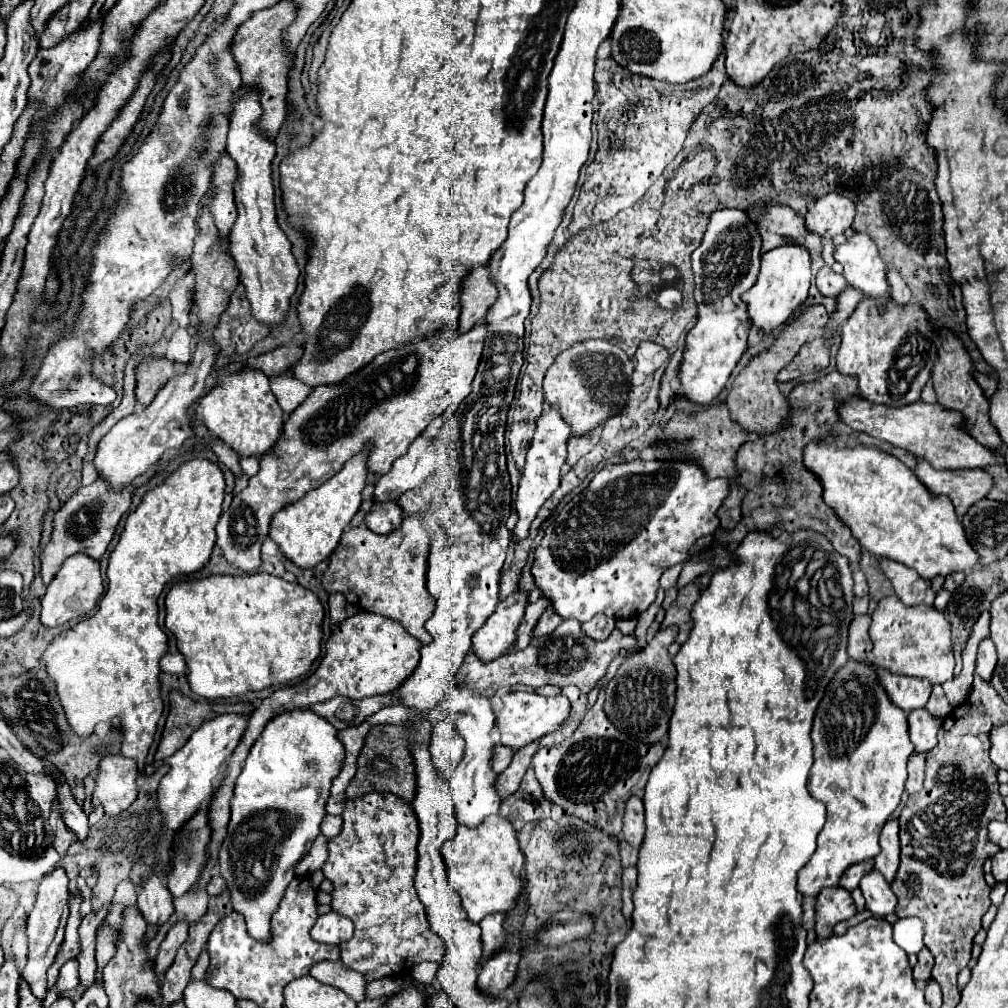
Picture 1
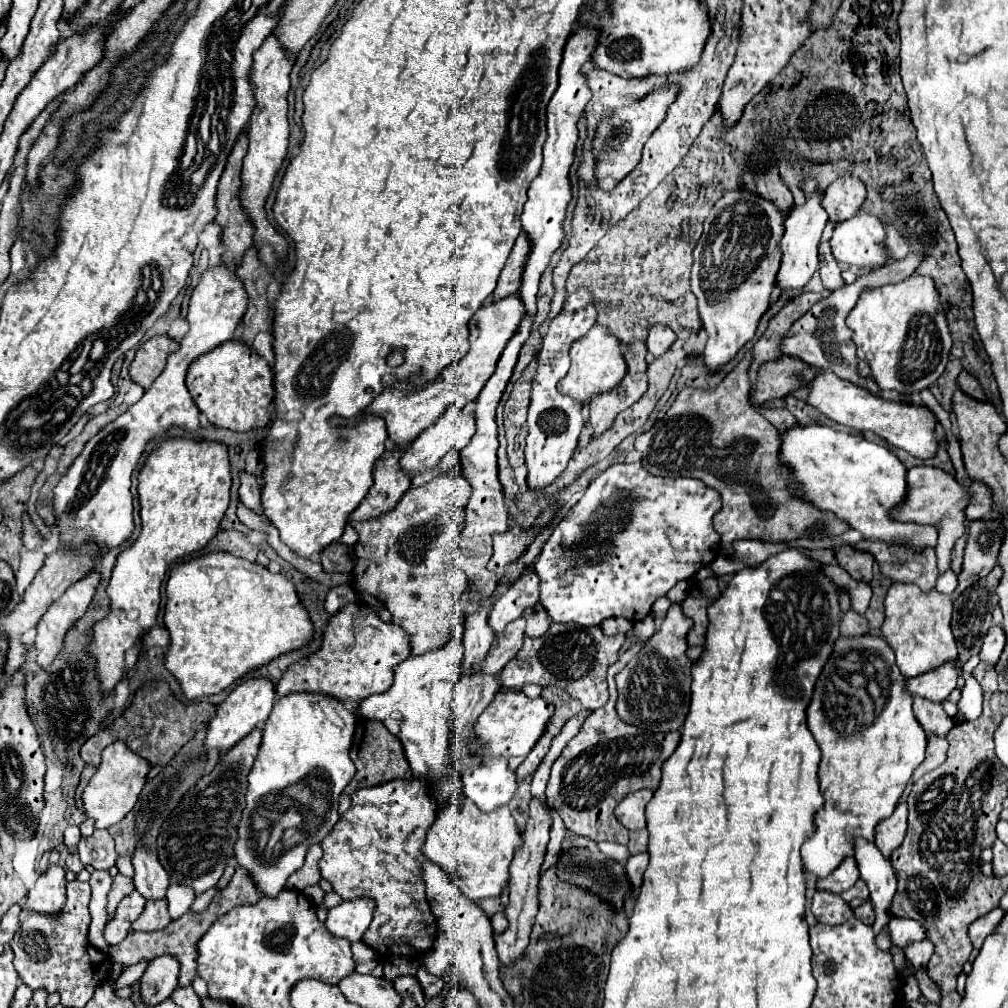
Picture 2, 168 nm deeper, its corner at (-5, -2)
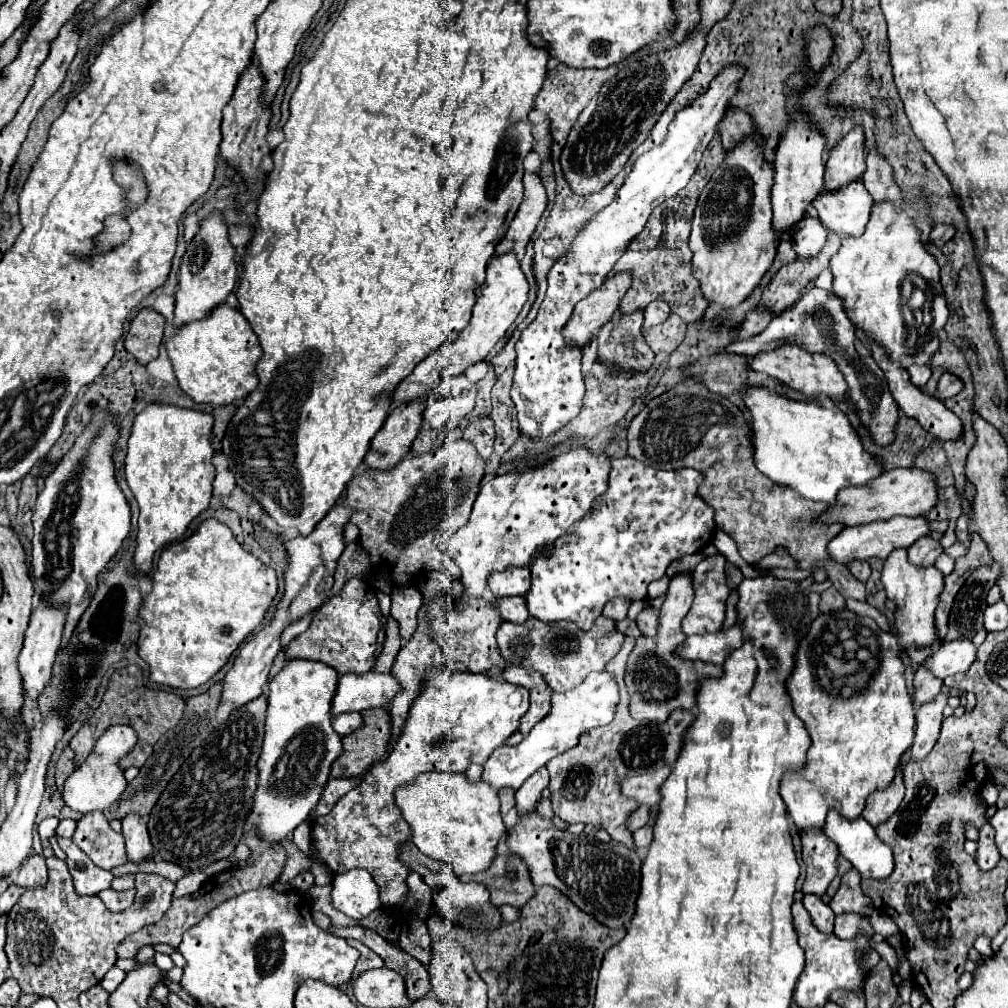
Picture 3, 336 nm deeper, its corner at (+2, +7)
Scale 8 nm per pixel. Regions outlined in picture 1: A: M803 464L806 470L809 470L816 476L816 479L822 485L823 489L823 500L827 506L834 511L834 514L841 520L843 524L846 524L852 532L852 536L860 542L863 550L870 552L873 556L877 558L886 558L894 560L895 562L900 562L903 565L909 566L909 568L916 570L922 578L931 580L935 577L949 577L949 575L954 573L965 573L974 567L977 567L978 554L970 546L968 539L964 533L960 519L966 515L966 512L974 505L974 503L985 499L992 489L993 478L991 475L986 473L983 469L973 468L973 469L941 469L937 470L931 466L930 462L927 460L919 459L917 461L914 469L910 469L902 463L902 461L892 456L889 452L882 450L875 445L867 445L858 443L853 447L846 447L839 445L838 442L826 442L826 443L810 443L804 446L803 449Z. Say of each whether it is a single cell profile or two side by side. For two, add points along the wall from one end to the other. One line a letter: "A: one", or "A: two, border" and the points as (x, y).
A: two, border (913, 469), (913, 473), (930, 491), (938, 495), (943, 494), (949, 499), (959, 520)

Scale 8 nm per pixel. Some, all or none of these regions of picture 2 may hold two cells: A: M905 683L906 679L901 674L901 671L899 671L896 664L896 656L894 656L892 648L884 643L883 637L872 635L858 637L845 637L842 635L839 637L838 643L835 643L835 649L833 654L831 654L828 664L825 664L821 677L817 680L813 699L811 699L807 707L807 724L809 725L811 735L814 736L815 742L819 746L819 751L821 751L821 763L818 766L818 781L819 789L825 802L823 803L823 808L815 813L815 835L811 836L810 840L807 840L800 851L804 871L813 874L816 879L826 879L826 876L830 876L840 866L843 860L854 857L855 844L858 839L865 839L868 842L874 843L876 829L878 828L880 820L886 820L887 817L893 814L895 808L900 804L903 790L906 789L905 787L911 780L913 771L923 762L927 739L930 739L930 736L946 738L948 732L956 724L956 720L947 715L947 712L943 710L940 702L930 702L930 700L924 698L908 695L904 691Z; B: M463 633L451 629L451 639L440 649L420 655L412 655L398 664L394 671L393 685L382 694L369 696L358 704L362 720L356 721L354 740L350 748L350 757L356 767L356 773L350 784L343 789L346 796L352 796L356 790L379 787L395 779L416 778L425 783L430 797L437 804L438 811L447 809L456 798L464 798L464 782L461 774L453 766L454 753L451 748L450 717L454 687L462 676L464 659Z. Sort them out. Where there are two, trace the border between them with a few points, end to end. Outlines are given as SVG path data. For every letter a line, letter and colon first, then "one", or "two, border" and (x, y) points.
A: two, border (913, 697), (911, 709), (914, 718), (927, 738)
B: two, border (363, 718), (380, 721), (399, 740), (405, 758), (408, 761), (412, 777)

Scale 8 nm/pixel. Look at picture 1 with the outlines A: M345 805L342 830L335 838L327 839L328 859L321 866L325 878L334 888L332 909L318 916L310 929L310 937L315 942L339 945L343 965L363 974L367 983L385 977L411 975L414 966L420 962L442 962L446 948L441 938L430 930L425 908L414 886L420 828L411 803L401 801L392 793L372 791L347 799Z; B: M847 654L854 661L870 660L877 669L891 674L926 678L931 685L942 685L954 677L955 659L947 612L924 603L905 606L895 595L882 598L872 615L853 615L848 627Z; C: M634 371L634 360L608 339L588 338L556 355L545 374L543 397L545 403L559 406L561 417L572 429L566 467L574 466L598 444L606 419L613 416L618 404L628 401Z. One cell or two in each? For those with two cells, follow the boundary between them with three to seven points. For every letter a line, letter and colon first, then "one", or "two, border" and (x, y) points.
A: two, border (331, 910), (337, 910), (344, 914), (353, 923), (353, 934), (339, 945)
B: two, border (872, 615), (868, 628), (869, 638), (872, 643), (870, 659)
C: two, border (603, 422), (586, 432), (573, 435)

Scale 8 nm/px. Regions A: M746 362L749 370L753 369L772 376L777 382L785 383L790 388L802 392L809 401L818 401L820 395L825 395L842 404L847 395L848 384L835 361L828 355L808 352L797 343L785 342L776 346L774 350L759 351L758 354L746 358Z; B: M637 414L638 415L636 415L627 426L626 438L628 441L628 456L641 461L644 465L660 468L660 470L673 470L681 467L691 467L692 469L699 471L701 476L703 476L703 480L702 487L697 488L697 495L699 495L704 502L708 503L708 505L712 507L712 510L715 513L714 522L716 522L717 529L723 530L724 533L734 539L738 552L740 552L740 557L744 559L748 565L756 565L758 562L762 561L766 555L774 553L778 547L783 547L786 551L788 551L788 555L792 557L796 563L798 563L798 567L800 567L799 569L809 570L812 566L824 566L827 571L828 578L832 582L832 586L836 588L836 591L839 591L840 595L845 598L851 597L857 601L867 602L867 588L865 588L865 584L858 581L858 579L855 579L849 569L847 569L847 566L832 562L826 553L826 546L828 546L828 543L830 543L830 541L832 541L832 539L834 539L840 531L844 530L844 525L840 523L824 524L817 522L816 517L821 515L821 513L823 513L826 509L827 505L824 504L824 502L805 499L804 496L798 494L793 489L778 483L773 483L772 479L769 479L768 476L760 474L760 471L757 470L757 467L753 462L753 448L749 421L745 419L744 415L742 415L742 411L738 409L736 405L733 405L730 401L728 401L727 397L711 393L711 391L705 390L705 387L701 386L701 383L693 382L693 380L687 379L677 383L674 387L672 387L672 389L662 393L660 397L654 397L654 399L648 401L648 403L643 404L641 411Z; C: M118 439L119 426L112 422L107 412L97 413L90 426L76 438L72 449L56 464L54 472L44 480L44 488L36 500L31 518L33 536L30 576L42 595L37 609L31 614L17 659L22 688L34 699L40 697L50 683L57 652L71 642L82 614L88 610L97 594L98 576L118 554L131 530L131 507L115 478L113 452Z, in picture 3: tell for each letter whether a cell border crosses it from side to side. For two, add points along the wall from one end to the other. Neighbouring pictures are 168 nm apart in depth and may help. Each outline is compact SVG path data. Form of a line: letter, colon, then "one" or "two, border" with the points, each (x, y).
A: one
B: one
C: two, border (40, 600), (52, 607), (62, 607), (65, 610), (60, 649)

